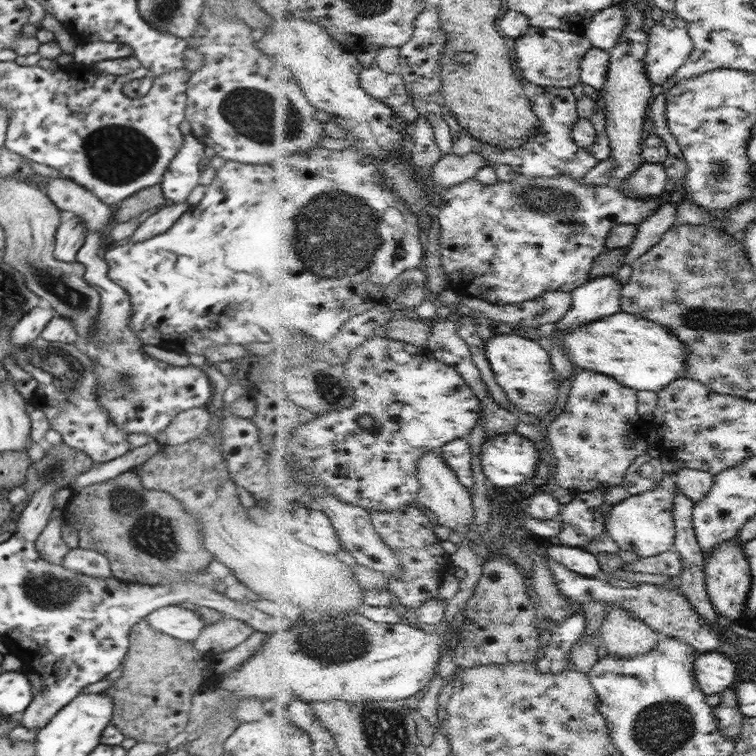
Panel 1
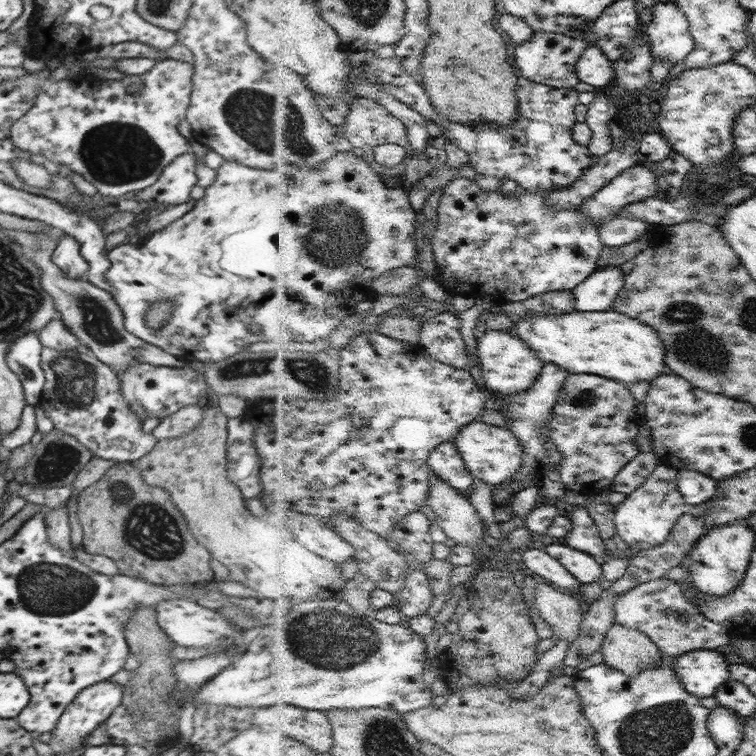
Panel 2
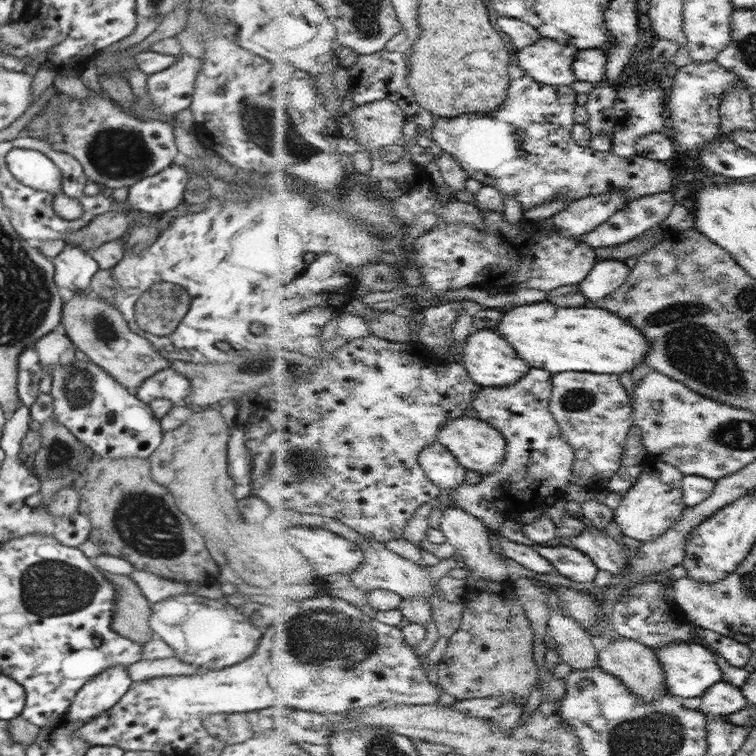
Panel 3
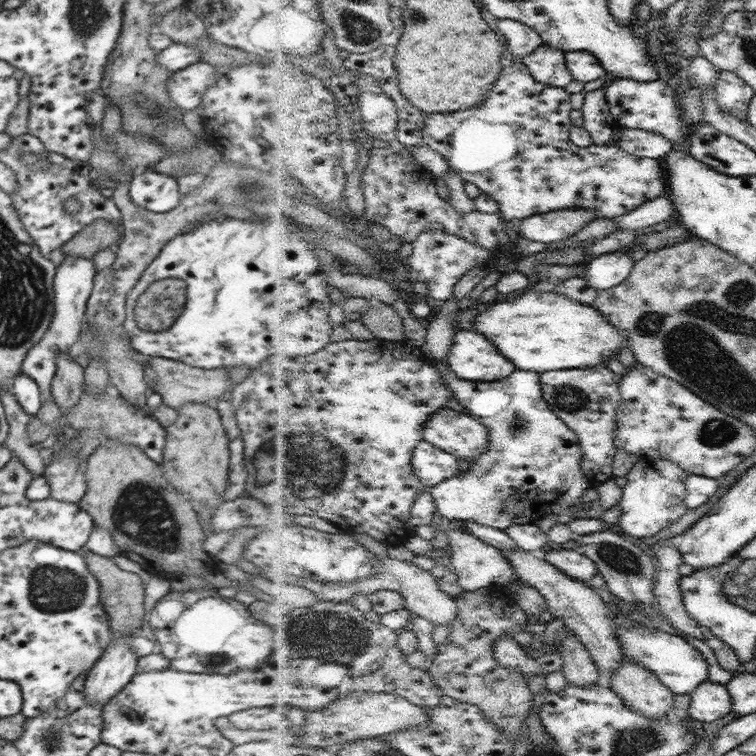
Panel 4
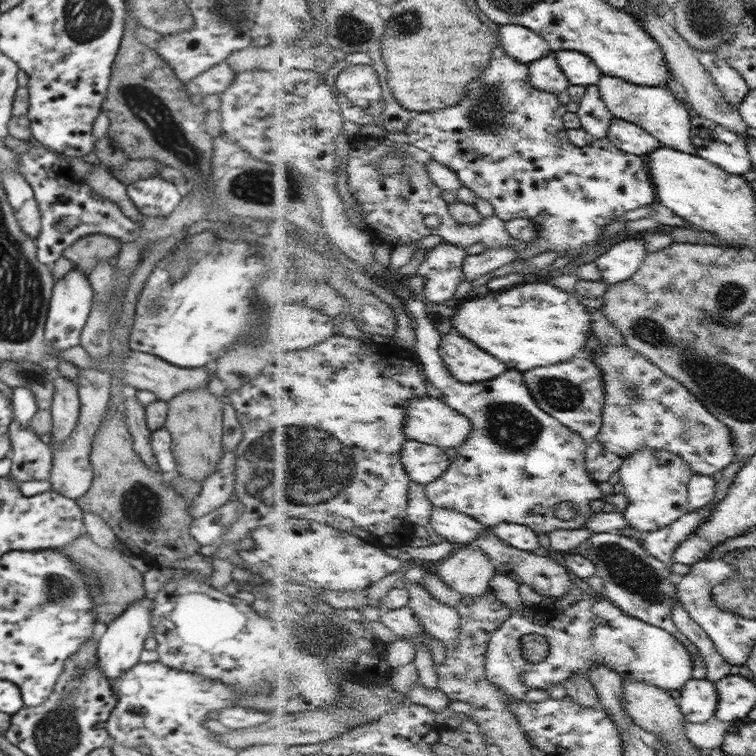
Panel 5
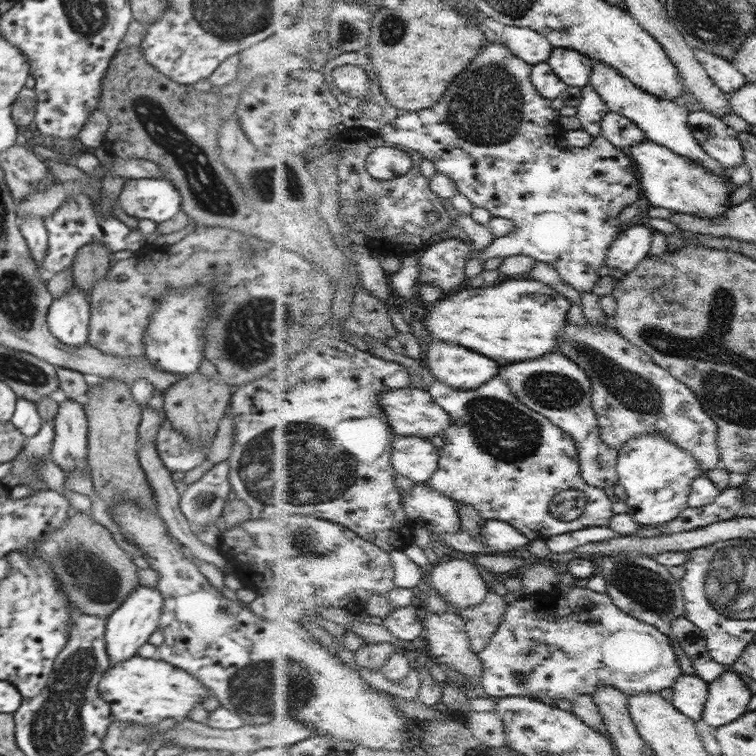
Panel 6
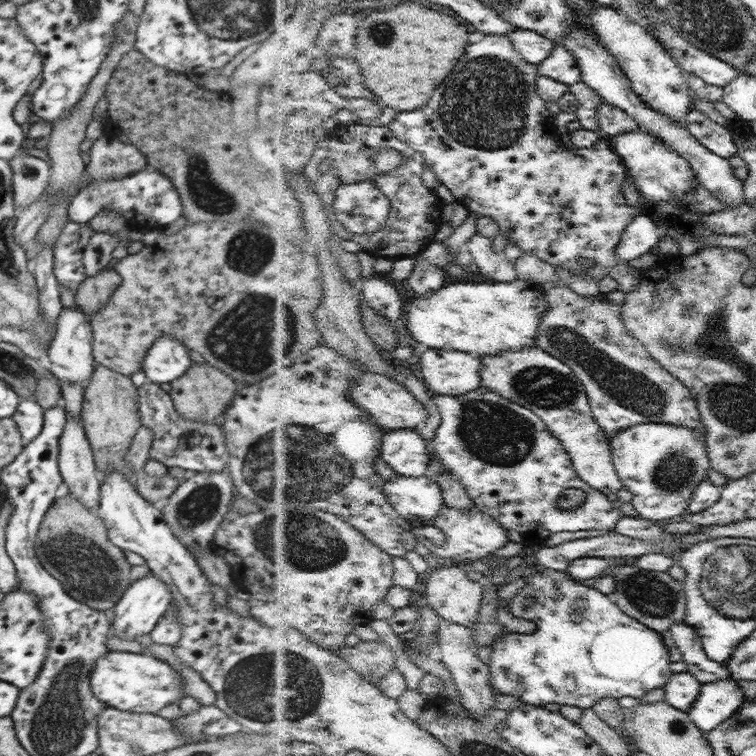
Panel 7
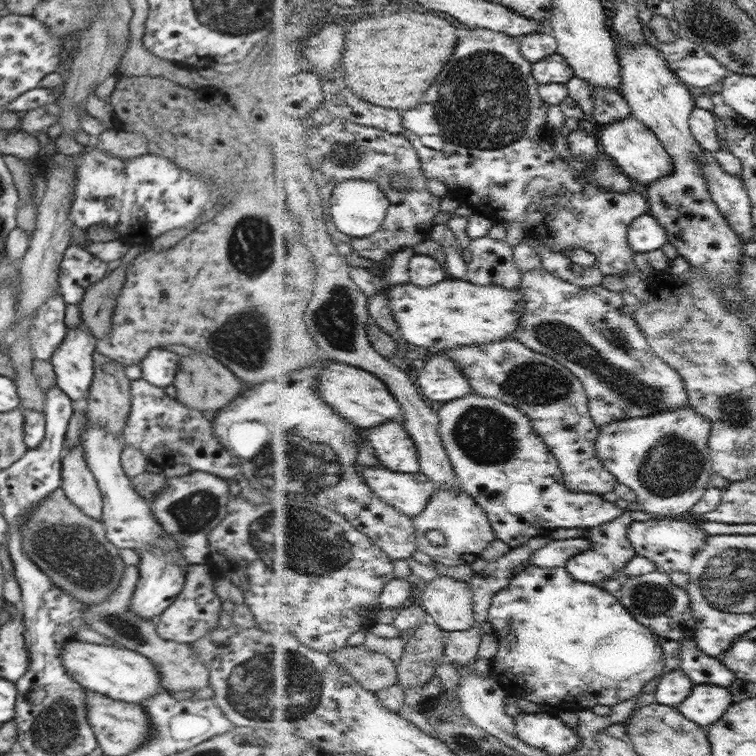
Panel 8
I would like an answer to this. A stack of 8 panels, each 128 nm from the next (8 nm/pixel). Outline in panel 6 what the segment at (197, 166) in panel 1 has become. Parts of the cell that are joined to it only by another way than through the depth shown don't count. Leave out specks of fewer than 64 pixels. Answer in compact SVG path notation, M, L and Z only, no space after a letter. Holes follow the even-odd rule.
M166 178L126 180L120 195L121 207L131 217L160 223L181 211L177 188Z

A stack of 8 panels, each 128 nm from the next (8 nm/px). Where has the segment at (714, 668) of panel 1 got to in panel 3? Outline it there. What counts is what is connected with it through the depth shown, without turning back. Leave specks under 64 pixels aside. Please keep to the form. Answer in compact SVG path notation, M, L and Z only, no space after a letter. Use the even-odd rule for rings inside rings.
M676 642L672 647L656 649L656 656L665 666L669 691L678 698L703 698L710 688L722 679L721 668L718 666L716 654L707 645L700 643Z

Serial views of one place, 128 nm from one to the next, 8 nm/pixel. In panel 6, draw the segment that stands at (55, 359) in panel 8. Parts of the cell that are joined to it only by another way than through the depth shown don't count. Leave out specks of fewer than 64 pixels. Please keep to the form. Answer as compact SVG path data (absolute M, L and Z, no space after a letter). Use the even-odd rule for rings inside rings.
M74 284L68 292L51 302L47 325L52 336L60 342L71 347L81 347L89 340L90 317L90 297Z

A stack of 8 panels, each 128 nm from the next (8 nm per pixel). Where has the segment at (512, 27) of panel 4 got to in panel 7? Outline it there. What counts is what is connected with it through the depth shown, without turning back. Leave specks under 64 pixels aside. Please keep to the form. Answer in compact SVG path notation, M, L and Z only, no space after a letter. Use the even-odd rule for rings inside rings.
M516 29L509 35L525 59L537 65L550 58L558 45L551 38L535 30Z

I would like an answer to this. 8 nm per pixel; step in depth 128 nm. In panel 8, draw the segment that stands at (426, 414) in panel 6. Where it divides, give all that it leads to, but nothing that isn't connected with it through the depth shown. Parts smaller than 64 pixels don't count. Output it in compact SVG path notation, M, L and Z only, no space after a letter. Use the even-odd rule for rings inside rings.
M332 359L321 376L319 389L340 416L344 416L348 422L357 424L363 429L369 430L372 427L388 423L388 421L402 420L406 415L405 408L385 380L373 372L353 364Z

